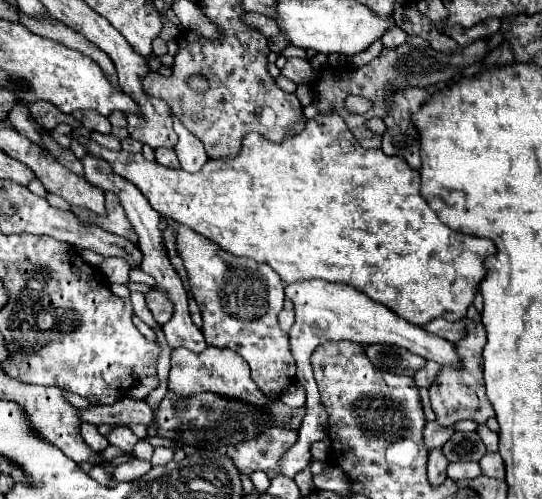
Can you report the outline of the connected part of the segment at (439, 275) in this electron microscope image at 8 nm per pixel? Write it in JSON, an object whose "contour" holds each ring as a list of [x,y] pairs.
{"contour":[[[329,111],[329,113],[319,113],[315,119],[307,121],[307,127],[303,133],[299,133],[293,139],[285,139],[283,143],[271,143],[267,141],[263,135],[259,133],[249,133],[243,139],[243,147],[241,153],[237,157],[227,157],[227,159],[211,159],[203,165],[203,169],[199,173],[187,173],[183,169],[169,169],[163,167],[155,161],[147,161],[143,159],[141,153],[129,153],[129,151],[111,151],[101,147],[99,143],[91,141],[91,139],[81,139],[81,143],[85,145],[85,149],[89,153],[93,153],[95,157],[105,159],[113,171],[121,177],[125,177],[127,181],[131,181],[133,185],[139,187],[139,191],[145,195],[145,199],[149,201],[149,205],[161,213],[163,217],[169,217],[177,223],[189,225],[195,233],[211,239],[213,243],[217,243],[221,249],[233,253],[233,255],[245,255],[245,257],[253,257],[259,263],[267,263],[271,265],[271,269],[285,281],[285,283],[295,283],[295,281],[305,281],[305,279],[325,279],[325,281],[333,281],[333,283],[347,283],[353,285],[357,291],[365,293],[367,297],[371,297],[373,301],[385,305],[387,309],[391,309],[393,313],[397,313],[399,317],[417,323],[417,325],[427,325],[431,319],[443,317],[449,321],[457,321],[463,319],[467,309],[473,305],[473,299],[479,291],[479,281],[487,275],[487,269],[483,265],[483,261],[489,255],[495,255],[495,245],[489,239],[481,239],[481,237],[473,237],[473,235],[461,235],[453,229],[449,229],[447,225],[443,225],[437,215],[433,213],[433,209],[427,205],[427,201],[419,195],[419,171],[411,169],[407,165],[407,161],[403,157],[387,157],[381,149],[377,151],[369,151],[365,147],[361,147],[353,133],[347,129],[345,121],[341,119],[341,115],[337,111]]]}

